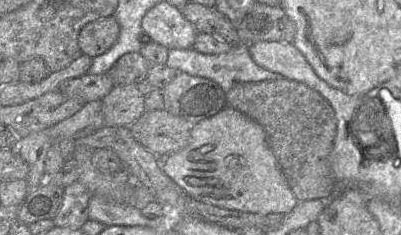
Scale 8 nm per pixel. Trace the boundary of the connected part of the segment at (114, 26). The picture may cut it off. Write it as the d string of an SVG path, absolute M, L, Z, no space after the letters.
M114 16L88 23L78 36L78 44L84 55L95 58L107 52L117 41L120 26Z

